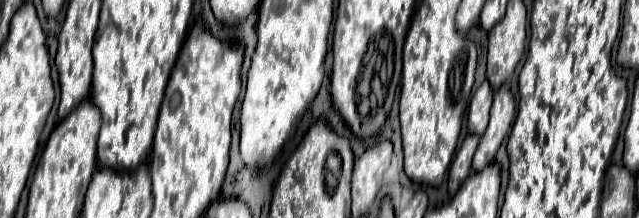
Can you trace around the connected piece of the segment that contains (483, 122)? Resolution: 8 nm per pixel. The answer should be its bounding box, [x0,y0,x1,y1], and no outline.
[468,81,494,135]

